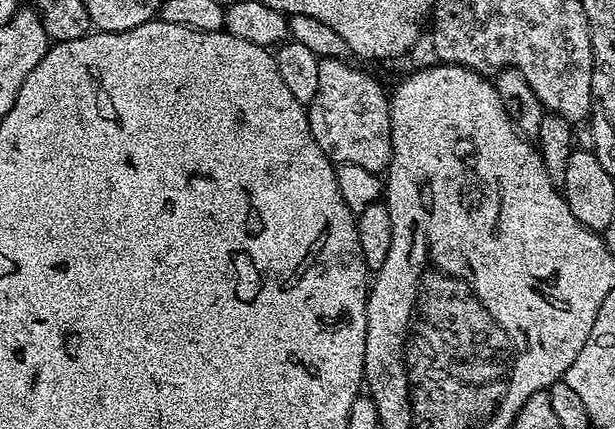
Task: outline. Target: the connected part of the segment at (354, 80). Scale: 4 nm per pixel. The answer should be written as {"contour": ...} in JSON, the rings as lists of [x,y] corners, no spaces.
{"contour":[[[345,59],[322,60],[320,90],[308,106],[312,138],[335,165],[364,166],[364,170],[385,173],[390,166],[390,97],[376,77],[346,63]]]}

